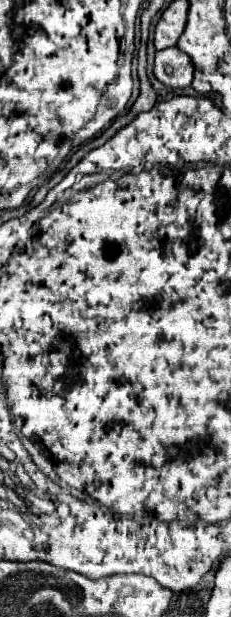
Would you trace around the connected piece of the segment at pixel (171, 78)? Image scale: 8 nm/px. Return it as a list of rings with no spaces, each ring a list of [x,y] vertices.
[[[165,48],[155,54],[155,78],[167,88],[187,88],[193,82],[193,64],[179,48]]]

